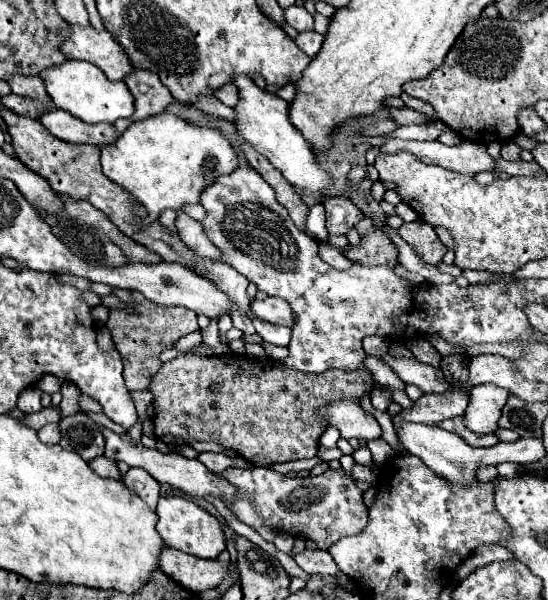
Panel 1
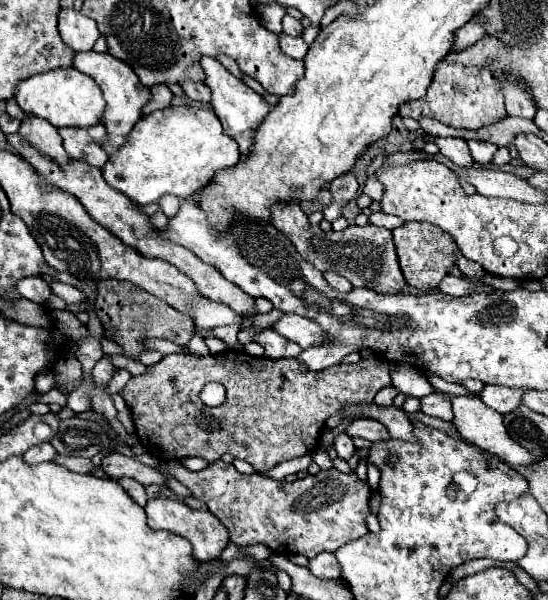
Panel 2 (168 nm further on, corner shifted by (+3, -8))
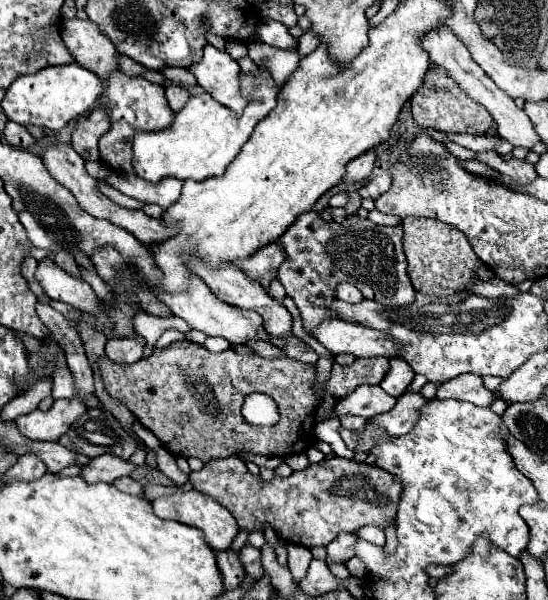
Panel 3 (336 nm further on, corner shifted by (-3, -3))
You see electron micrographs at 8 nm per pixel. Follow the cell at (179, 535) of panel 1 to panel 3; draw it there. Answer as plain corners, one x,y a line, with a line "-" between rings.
188,491
188,493
162,497
162,499
154,501
152,507
160,519
172,519
172,521
180,521
184,525
192,525
192,527
202,529
208,545
216,551
230,549
234,537
238,535
238,525
234,523
234,517
230,515
230,511
226,511
226,507
222,507
220,503
214,503
214,499
210,499
208,495
202,495
200,491

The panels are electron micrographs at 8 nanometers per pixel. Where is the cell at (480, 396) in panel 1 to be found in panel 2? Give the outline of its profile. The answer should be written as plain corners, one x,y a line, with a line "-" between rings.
484,386
478,396
480,396
480,400
482,400
488,408
492,408
492,410
496,410
496,412
500,412
500,414
508,414
508,412
512,412
514,408
520,406
522,392
524,392
524,390
520,390
520,388

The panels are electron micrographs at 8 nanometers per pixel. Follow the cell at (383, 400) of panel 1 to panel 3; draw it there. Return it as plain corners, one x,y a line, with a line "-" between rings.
394,357
390,359
390,371
386,373
386,379
382,379
380,387
392,397
400,397
412,383
412,379
414,379
412,367
402,357

